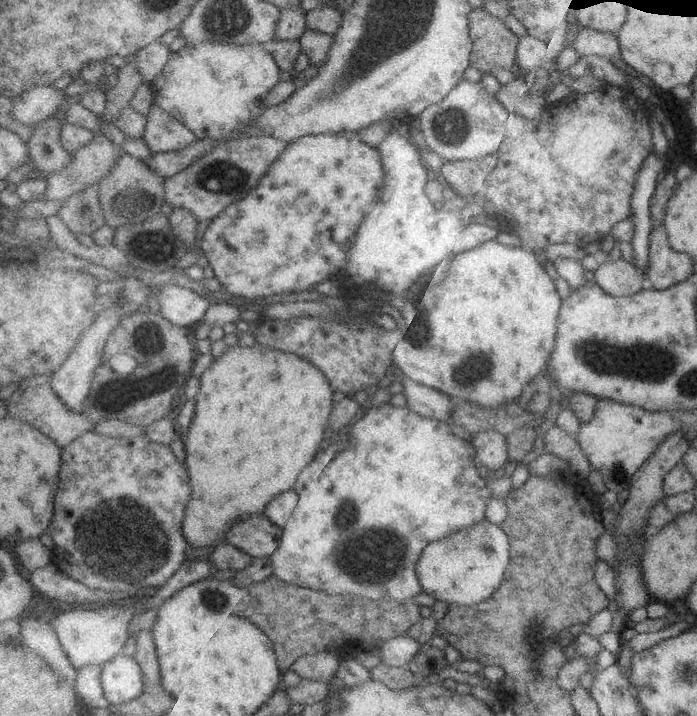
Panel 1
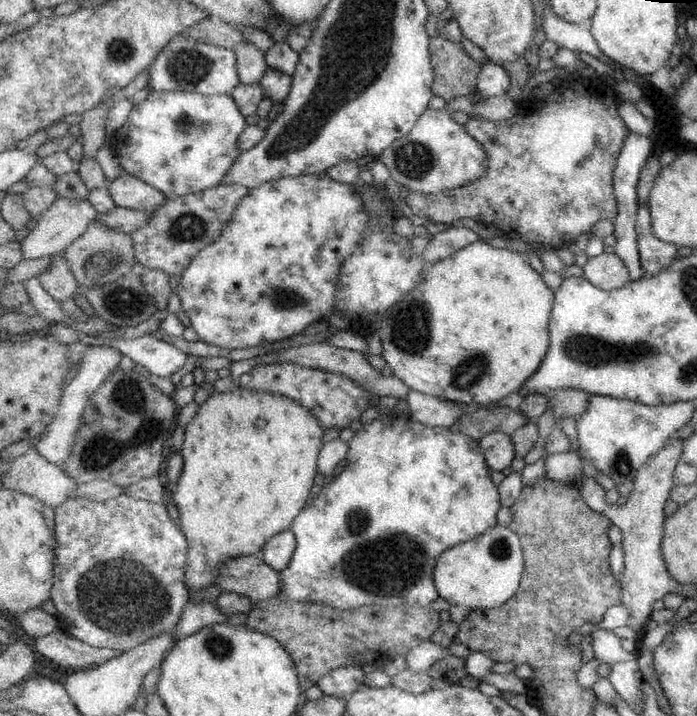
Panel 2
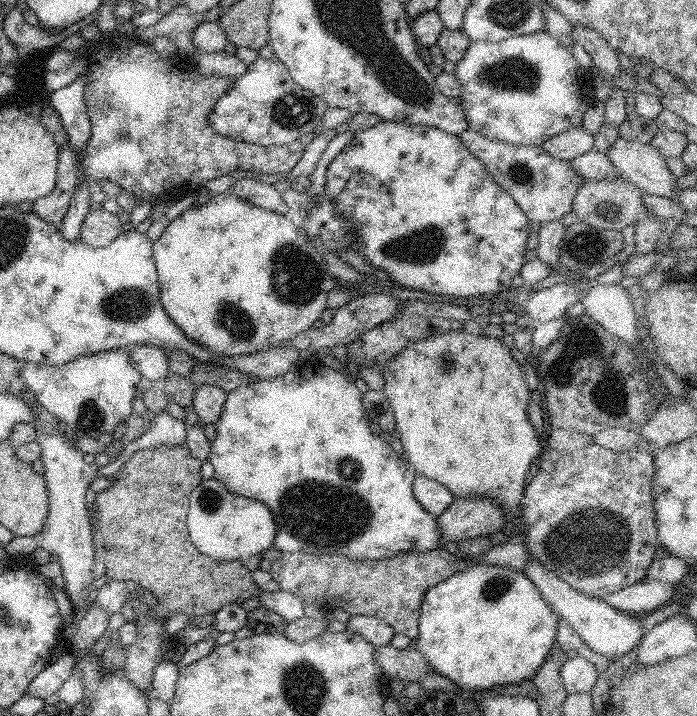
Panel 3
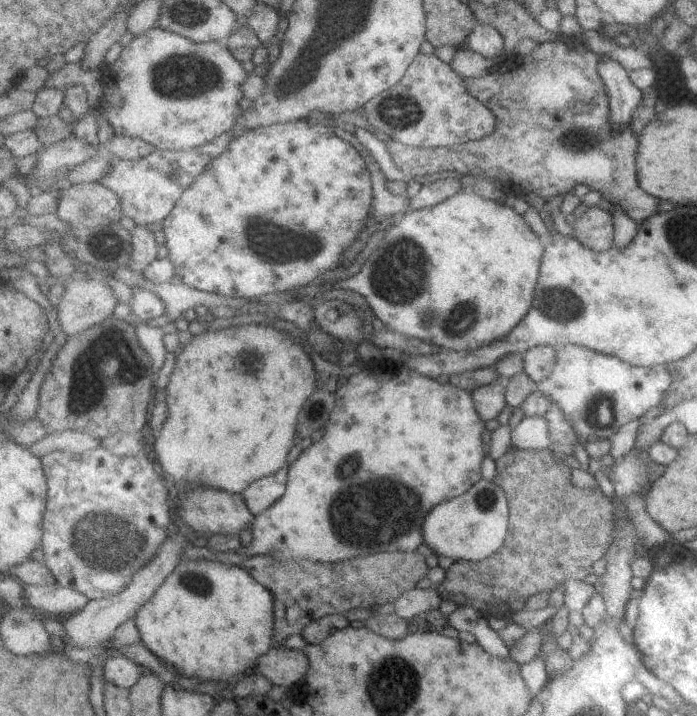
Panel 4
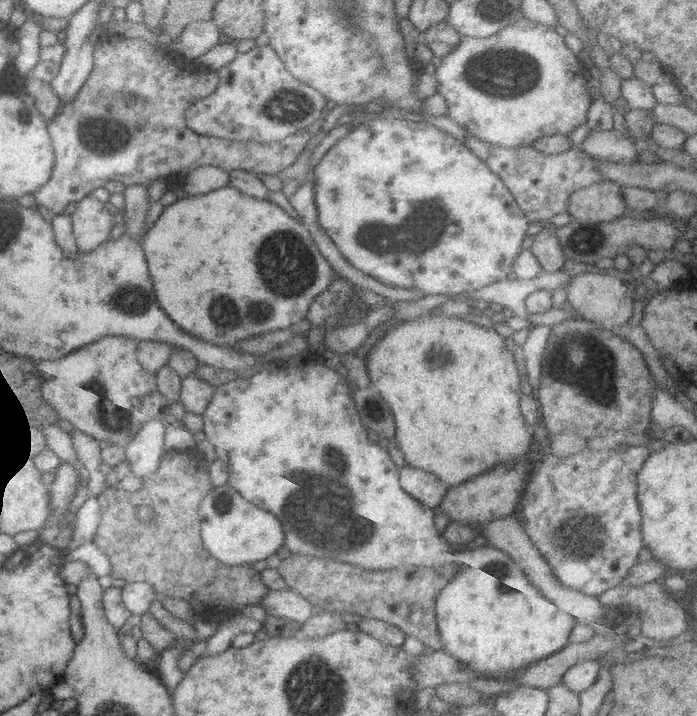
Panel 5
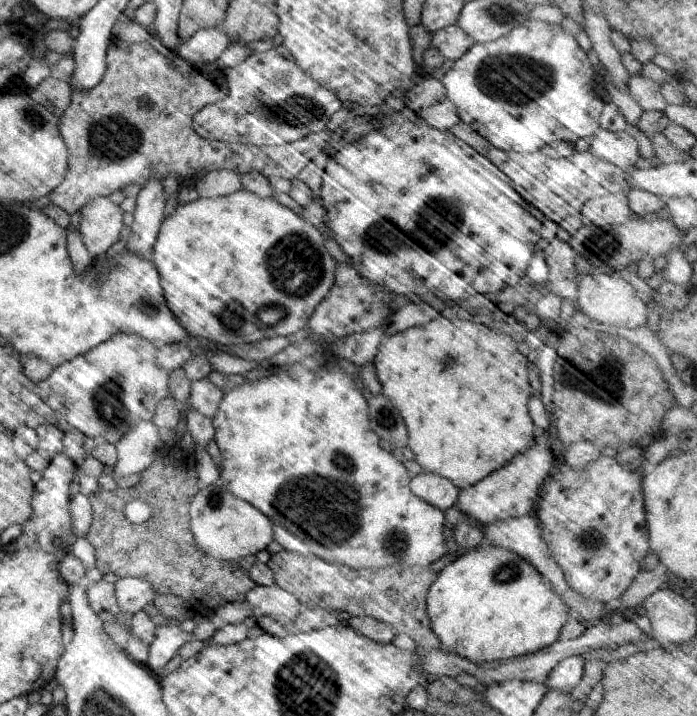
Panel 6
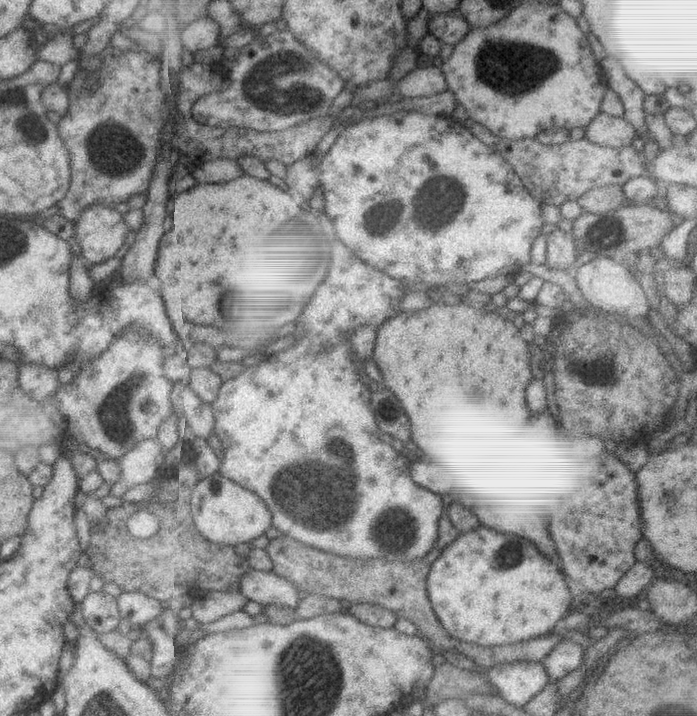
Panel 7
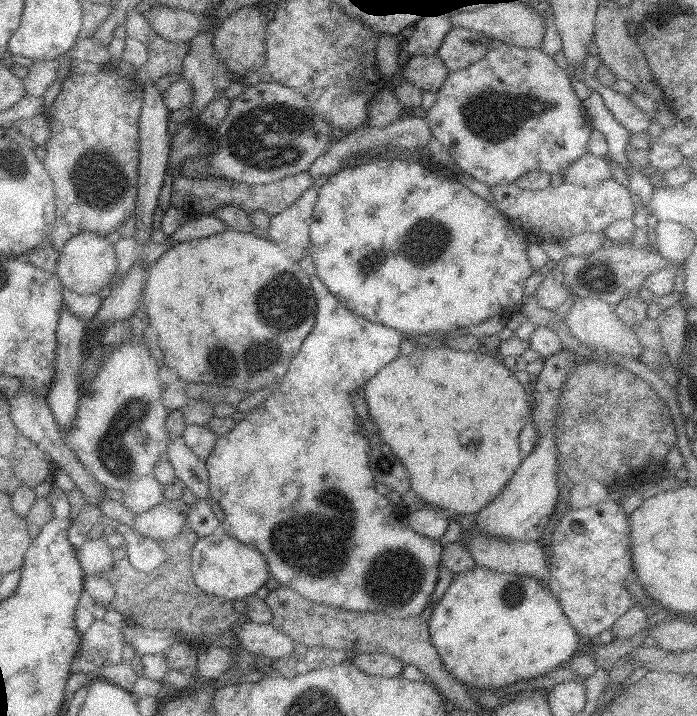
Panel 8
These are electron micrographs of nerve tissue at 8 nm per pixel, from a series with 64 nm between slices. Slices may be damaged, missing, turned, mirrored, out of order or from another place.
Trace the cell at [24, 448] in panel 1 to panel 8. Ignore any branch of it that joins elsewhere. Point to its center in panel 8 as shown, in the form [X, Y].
[684, 548]

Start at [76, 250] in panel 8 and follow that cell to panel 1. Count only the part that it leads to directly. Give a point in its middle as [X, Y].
[619, 278]

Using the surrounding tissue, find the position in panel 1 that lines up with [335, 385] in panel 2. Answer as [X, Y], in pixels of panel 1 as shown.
[349, 345]

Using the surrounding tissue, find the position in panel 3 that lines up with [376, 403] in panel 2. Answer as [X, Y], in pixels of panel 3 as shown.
[330, 353]

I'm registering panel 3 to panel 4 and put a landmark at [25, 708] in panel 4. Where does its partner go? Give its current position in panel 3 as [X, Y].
[671, 708]

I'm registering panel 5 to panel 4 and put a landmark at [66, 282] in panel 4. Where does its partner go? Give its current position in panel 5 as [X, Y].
[620, 278]

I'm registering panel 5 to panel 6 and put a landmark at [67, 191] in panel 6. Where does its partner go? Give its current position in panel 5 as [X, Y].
[57, 187]

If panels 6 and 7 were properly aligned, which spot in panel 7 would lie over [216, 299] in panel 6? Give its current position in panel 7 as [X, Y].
[216, 286]

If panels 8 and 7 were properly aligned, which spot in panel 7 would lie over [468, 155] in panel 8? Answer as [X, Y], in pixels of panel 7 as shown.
[485, 110]

